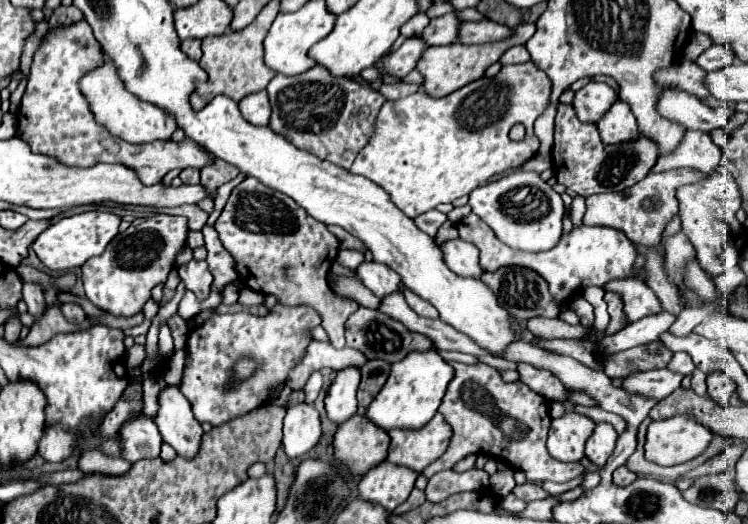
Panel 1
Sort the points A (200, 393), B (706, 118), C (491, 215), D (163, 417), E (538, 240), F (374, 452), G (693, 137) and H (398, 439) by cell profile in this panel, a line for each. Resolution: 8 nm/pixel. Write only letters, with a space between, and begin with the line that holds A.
A
B
C E
D
F
G
H

